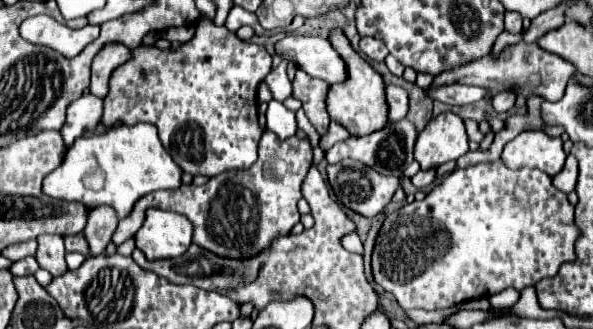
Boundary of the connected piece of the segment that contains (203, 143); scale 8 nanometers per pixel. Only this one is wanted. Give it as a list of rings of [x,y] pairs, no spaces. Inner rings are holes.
[[[203,20],[195,26],[195,36],[177,48],[159,50],[157,46],[145,44],[133,48],[131,60],[115,68],[111,74],[101,122],[107,126],[131,126],[137,122],[155,124],[165,150],[183,168],[183,172],[193,176],[215,176],[225,170],[249,168],[257,160],[257,144],[263,134],[257,122],[257,86],[269,72],[271,54],[263,46],[239,40],[227,28],[219,28],[211,20]]]

